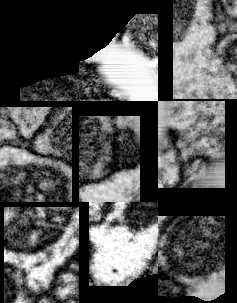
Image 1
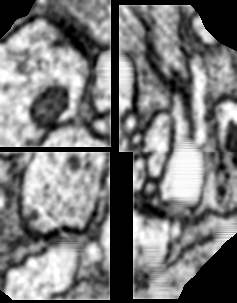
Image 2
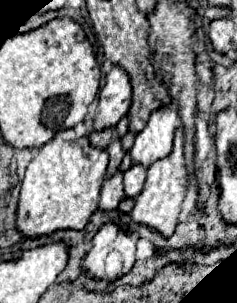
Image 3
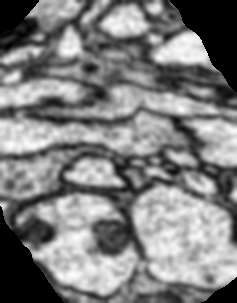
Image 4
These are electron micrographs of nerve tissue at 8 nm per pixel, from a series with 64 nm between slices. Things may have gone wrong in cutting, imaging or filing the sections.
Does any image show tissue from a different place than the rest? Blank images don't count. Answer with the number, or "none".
1

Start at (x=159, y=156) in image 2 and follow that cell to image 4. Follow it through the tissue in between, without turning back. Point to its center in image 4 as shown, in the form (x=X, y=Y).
(x=187, y=158)

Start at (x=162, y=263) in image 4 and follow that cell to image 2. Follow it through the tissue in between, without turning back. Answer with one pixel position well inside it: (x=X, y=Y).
(x=59, y=190)

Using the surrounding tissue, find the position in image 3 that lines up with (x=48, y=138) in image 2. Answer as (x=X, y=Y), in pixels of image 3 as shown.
(x=57, y=134)

